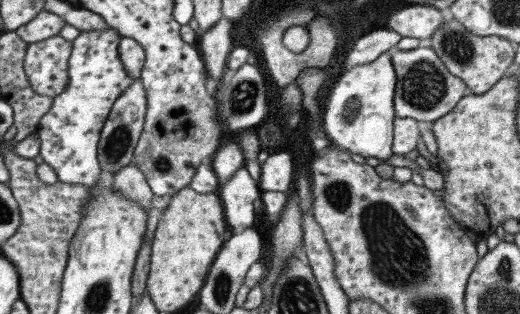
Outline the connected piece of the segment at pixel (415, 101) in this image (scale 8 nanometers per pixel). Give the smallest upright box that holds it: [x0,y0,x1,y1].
[390,47,465,121]

